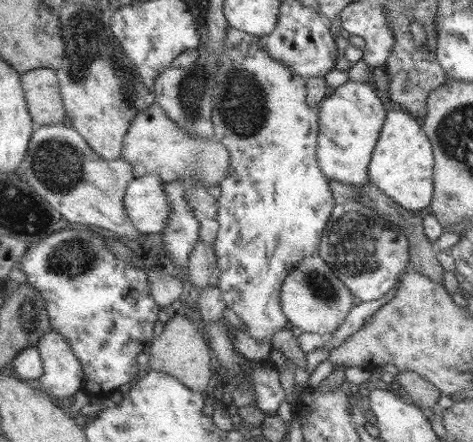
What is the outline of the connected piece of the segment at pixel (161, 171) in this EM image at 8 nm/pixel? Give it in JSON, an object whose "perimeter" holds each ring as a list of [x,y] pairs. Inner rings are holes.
{"perimeter":[[[157,102],[142,109],[132,122],[121,158],[132,163],[137,176],[157,174],[164,182],[196,177],[205,186],[220,187],[231,171],[231,157],[227,147],[221,142],[198,138],[182,130]]]}

